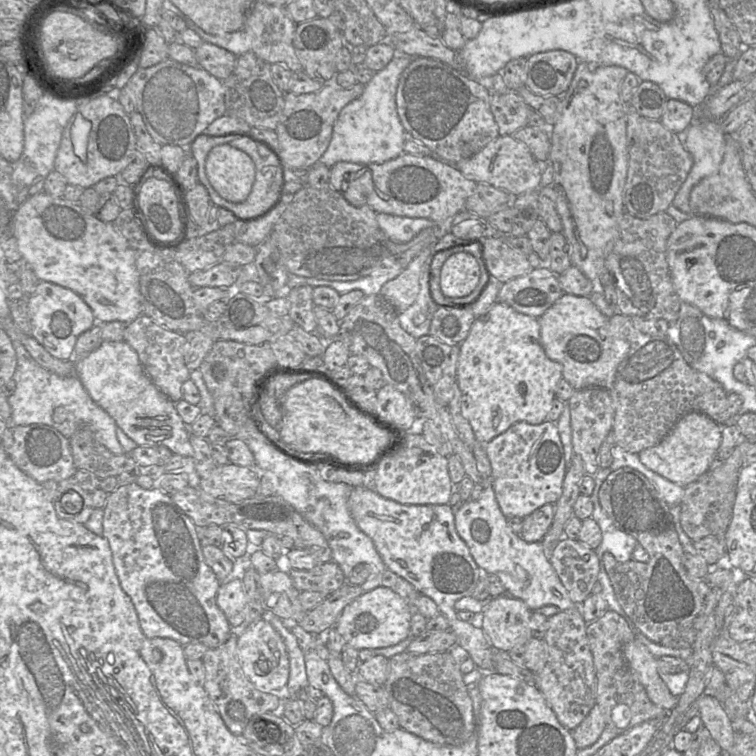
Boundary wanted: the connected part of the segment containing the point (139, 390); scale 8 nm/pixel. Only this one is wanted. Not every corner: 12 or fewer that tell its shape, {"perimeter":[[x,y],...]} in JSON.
{"perimeter":[[124,341],[75,363],[138,446],[192,458],[190,432]]}

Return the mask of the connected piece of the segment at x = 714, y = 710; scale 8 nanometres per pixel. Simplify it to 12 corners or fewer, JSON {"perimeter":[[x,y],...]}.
{"perimeter":[[703,693],[694,703],[702,726],[728,752],[736,731],[721,702]]}

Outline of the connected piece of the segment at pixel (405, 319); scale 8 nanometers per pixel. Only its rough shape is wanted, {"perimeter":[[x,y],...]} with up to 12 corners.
{"perimeter":[[430,272],[420,279],[417,300],[398,313],[416,339],[428,335],[438,307],[430,293]]}

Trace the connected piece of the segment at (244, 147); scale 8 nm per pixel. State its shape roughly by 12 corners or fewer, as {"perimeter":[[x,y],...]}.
{"perimeter":[[249,138],[229,144],[248,154],[255,180],[232,203],[206,188],[213,205],[243,222],[266,216],[283,196],[279,155]]}

